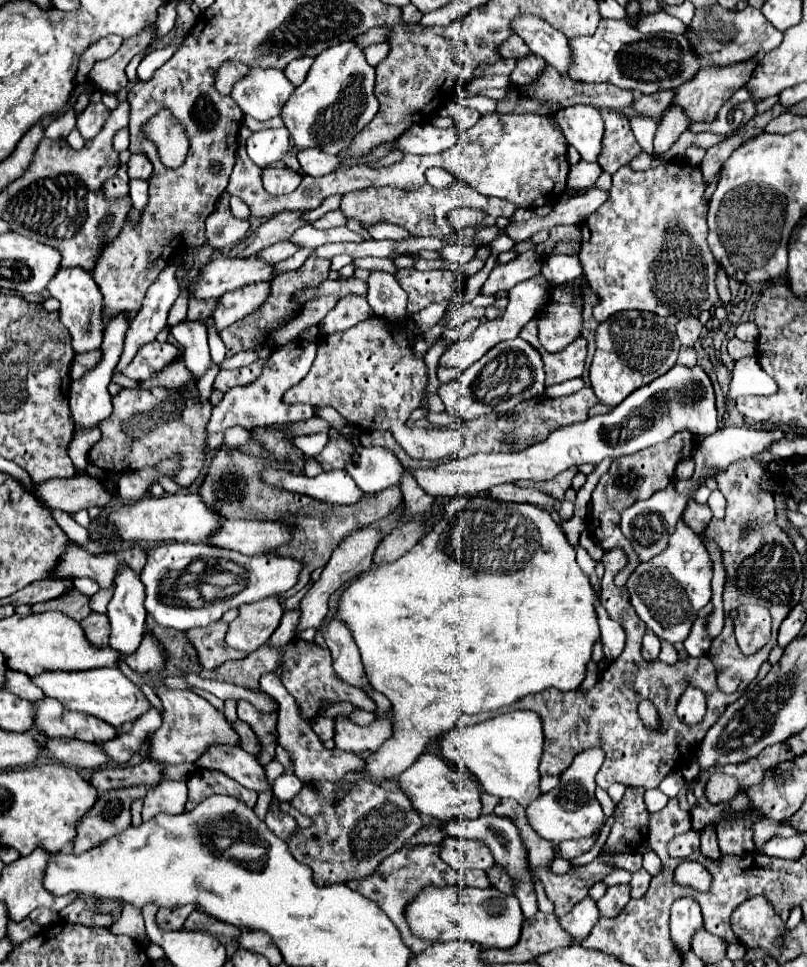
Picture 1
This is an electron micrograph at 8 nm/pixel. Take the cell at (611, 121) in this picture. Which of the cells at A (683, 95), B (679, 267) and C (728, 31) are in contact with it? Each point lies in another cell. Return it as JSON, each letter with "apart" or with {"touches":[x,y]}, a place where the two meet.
{"A":"apart","B":{"touches":[619,168]},"C":"apart"}

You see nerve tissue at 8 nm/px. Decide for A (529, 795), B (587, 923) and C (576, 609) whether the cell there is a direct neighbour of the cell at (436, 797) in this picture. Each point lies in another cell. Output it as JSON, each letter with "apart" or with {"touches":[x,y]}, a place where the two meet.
{"A":{"touches":[475,778]},"B":"apart","C":{"touches":[411,765]}}

